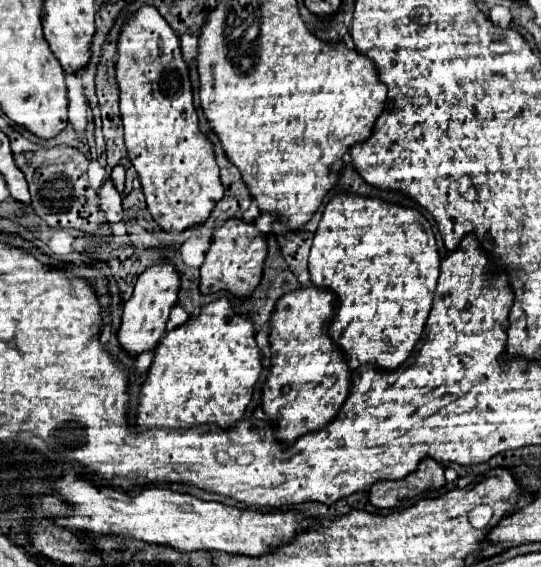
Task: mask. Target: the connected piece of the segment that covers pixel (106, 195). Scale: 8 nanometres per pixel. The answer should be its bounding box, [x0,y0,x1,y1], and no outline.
[98,180,122,222]

